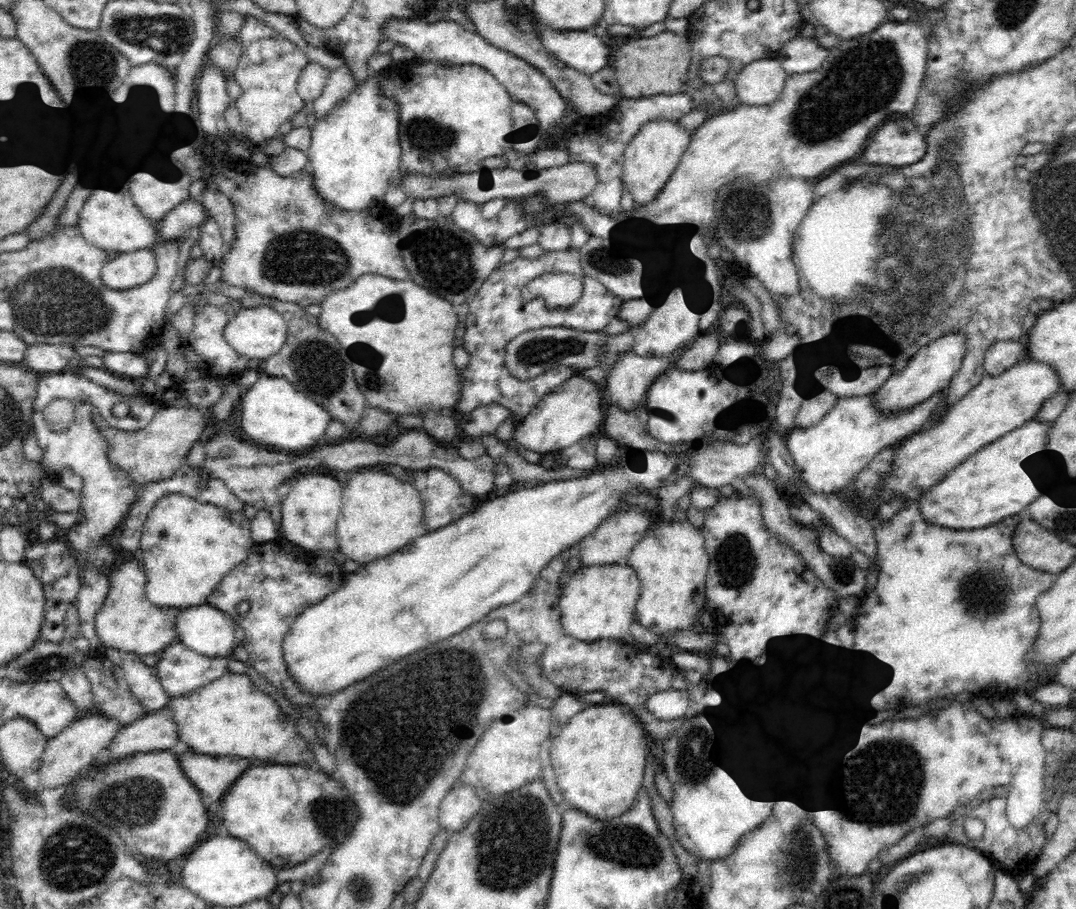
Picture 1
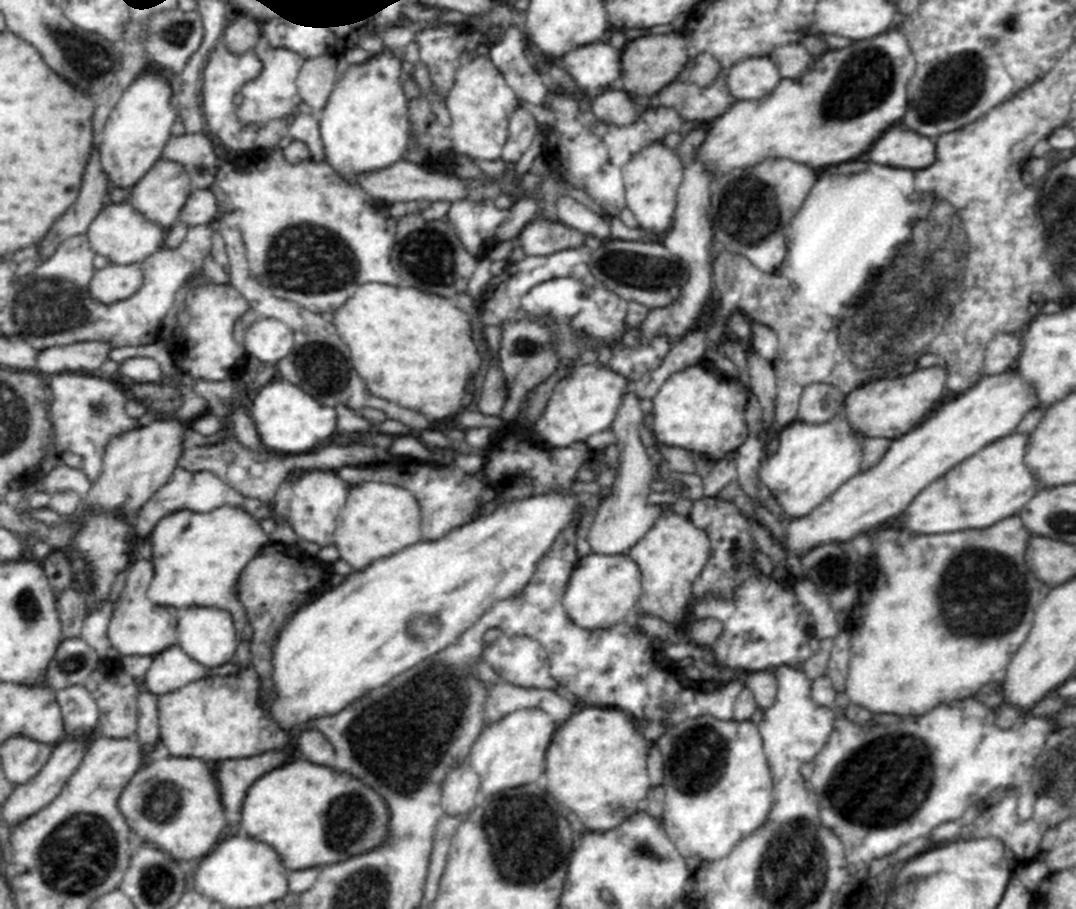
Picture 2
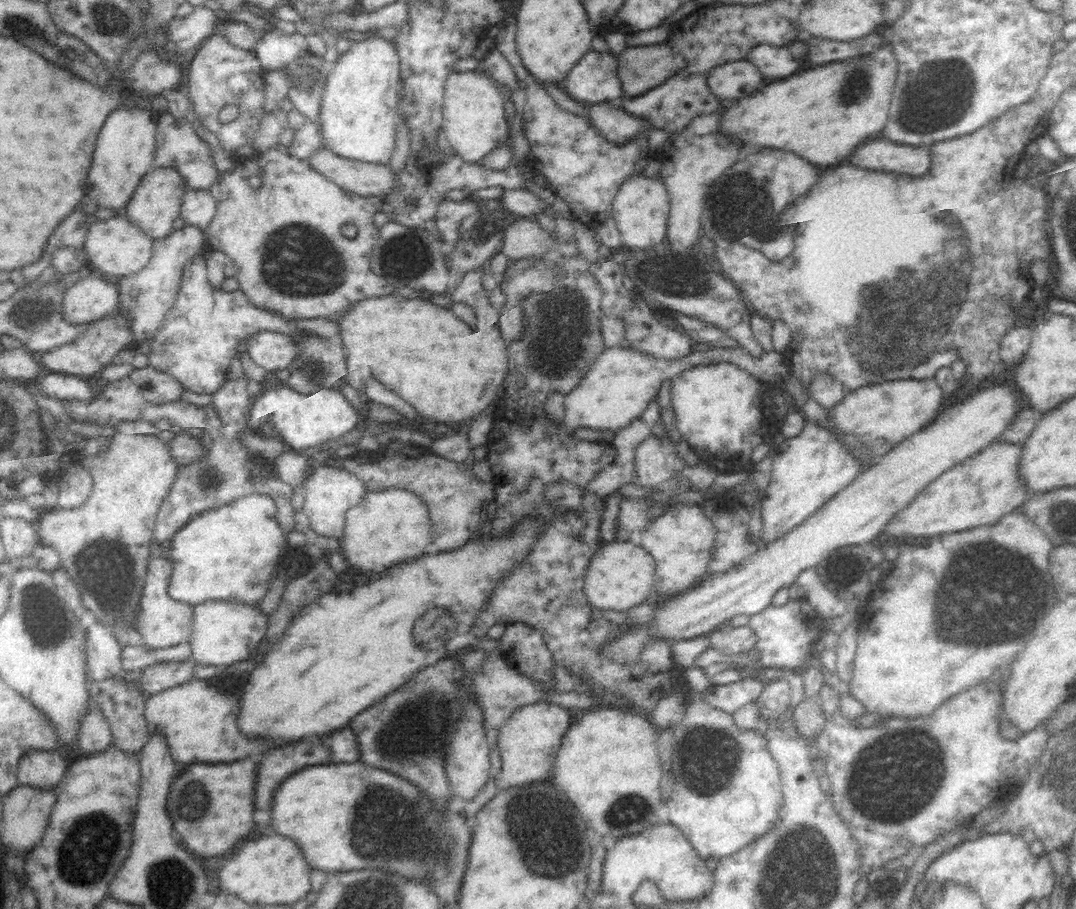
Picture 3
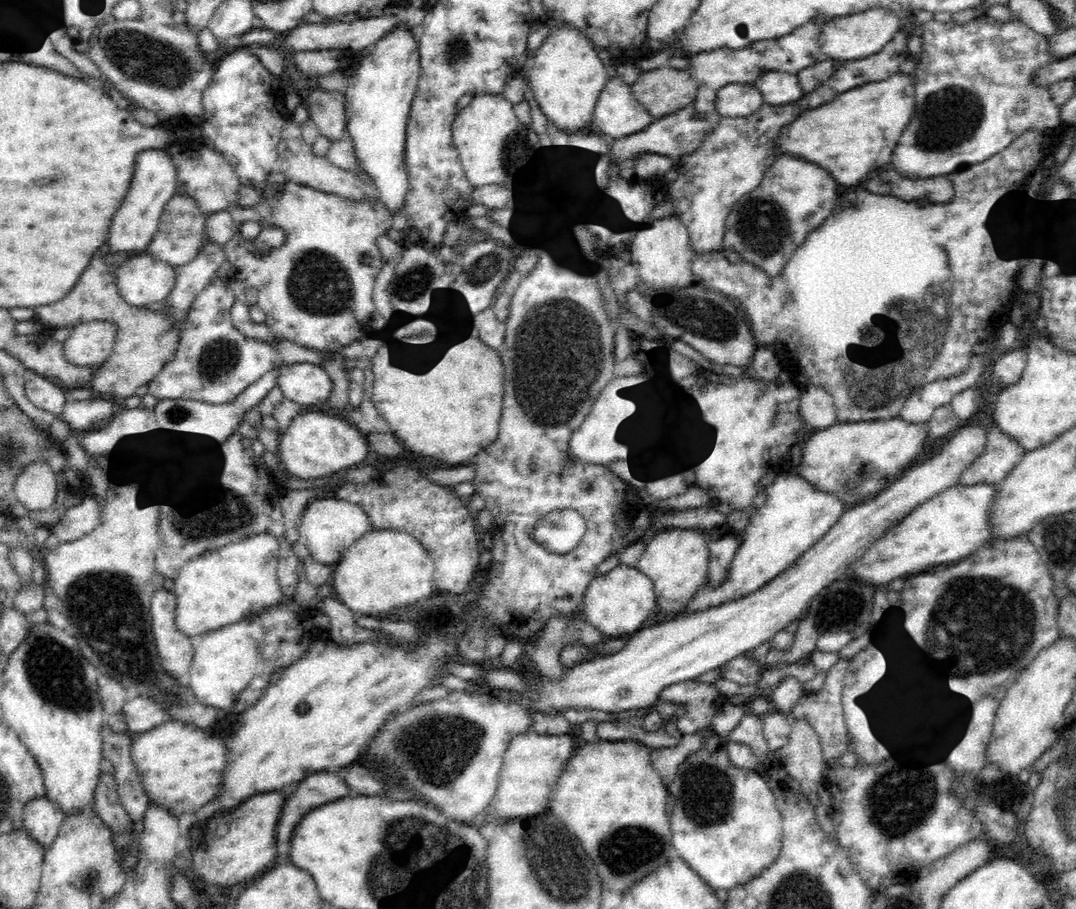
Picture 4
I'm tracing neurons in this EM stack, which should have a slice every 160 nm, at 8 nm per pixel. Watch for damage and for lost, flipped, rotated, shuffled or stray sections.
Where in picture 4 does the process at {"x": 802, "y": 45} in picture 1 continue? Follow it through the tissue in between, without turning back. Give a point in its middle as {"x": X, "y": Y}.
{"x": 779, "y": 88}

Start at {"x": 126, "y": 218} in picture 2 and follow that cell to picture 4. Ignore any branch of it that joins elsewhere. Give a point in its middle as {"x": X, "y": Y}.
{"x": 141, "y": 280}

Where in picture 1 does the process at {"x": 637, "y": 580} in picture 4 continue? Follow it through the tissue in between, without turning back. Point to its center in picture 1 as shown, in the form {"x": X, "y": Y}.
{"x": 600, "y": 603}

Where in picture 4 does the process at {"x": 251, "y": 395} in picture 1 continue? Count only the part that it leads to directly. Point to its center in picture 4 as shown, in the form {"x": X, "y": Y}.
{"x": 313, "y": 445}

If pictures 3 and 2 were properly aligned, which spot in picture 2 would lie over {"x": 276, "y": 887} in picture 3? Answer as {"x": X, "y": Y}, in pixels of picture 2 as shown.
{"x": 265, "y": 890}

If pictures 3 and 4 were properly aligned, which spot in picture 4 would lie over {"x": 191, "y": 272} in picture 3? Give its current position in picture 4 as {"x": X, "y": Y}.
{"x": 208, "y": 298}

